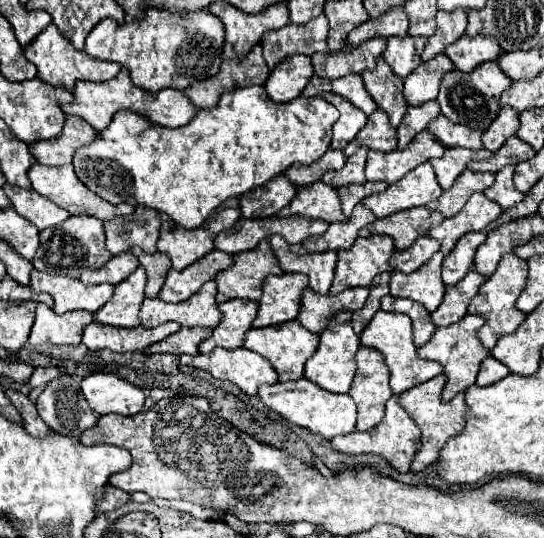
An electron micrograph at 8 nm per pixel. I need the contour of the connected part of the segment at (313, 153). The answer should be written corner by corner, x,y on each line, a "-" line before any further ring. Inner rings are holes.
248,86
224,92
216,108
198,110
196,118
180,128
152,126
144,116
120,110
90,146
84,146
74,154
72,164
76,176
106,202
154,208
168,214
182,228
198,228
226,198
268,184
292,164
308,166
316,162
330,148
332,126
336,120
338,110
320,96
312,100
300,96
288,104
276,104
268,98
264,86

